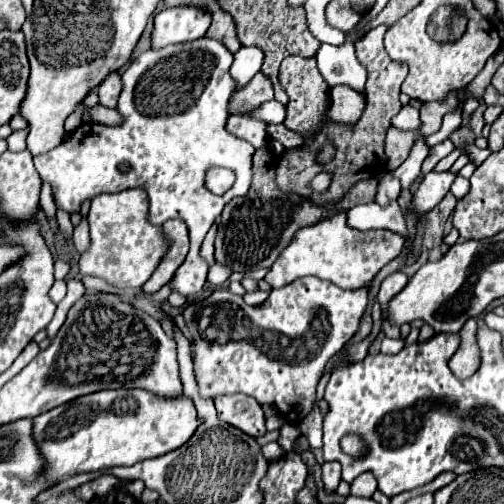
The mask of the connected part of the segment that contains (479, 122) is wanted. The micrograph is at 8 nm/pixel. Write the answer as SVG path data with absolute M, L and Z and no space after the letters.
M481 101L479 109L473 113L471 123L469 123L469 127L471 127L471 129L473 129L473 133L475 133L475 137L479 137L479 135L481 135L481 129L483 129L483 125L485 125L485 121L483 121L483 111L485 111L485 103Z

